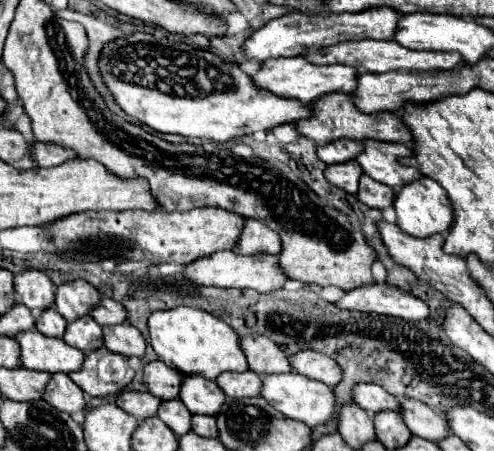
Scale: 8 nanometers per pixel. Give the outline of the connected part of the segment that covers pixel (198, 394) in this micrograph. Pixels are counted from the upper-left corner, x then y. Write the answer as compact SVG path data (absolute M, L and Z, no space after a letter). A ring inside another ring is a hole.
M185 376L181 388L181 402L185 402L191 414L217 416L225 400L225 392L213 380L207 380L203 376Z

